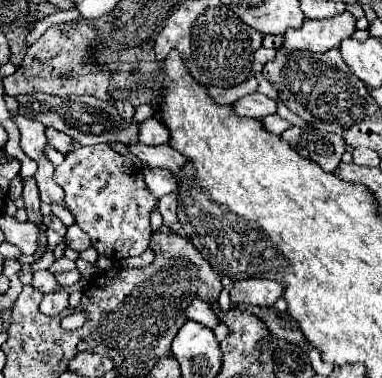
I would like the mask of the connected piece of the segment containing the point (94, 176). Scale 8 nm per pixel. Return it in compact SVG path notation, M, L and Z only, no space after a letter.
M109 144L77 146L67 152L63 164L55 168L53 180L65 190L65 204L69 212L89 234L91 244L99 250L99 254L121 260L139 256L149 248L149 214L157 206L157 198L149 194L143 174L131 158L113 152Z

